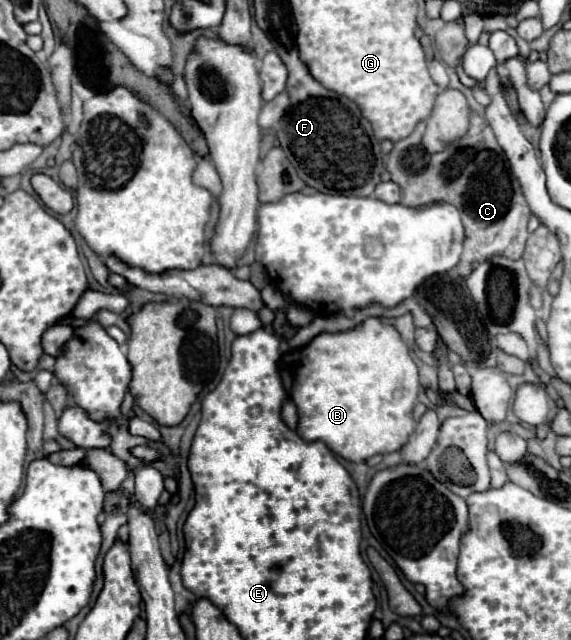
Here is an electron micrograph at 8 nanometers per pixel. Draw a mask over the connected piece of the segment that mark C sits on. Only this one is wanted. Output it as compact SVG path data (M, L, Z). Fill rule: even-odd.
M471 115L469 131L453 147L433 153L431 161L421 175L393 175L393 181L401 187L401 205L423 207L435 201L449 203L463 213L465 245L459 261L461 279L469 277L473 265L487 261L493 253L505 253L505 257L523 257L525 241L529 237L527 221L531 209L521 193L519 181L511 175L509 163L499 147L491 127L479 115Z

